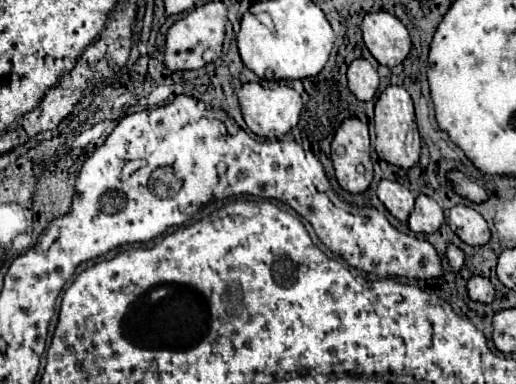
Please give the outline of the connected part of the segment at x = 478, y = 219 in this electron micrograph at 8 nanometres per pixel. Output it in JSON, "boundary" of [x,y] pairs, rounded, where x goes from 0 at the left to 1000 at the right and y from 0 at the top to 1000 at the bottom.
{"boundary":[[[884,534],[868,555],[872,596],[903,633],[903,638],[942,638],[950,628],[950,596],[938,565],[903,534]]]}

